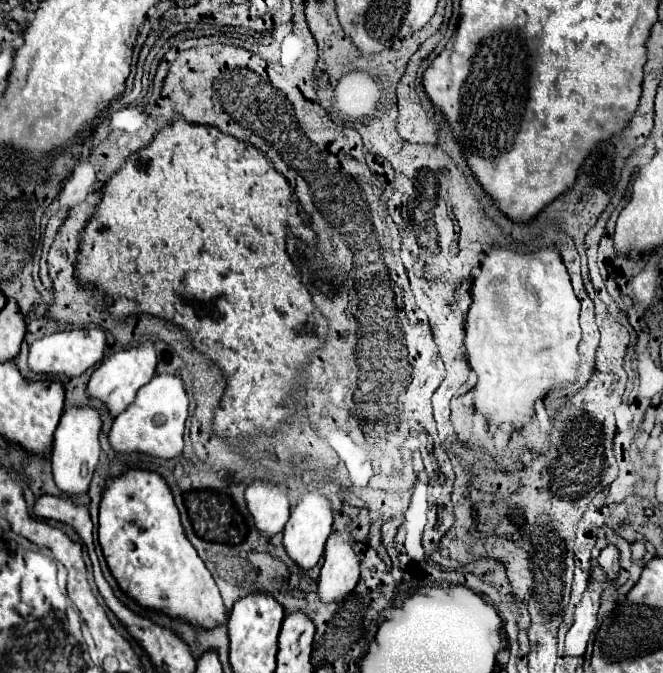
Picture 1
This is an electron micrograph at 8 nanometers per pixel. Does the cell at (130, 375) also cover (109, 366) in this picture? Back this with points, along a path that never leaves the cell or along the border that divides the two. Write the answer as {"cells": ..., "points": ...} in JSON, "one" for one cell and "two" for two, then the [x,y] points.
{"cells":"one","points":[[120,373]]}

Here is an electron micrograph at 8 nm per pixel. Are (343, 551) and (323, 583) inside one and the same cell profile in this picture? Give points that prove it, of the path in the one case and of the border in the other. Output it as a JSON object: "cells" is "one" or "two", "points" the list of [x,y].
{"cells":"one","points":[[336,570]]}

